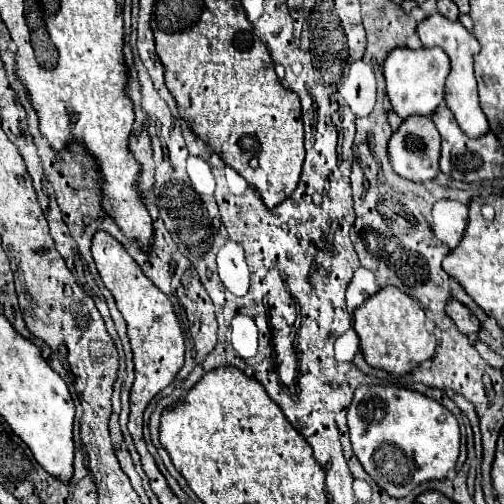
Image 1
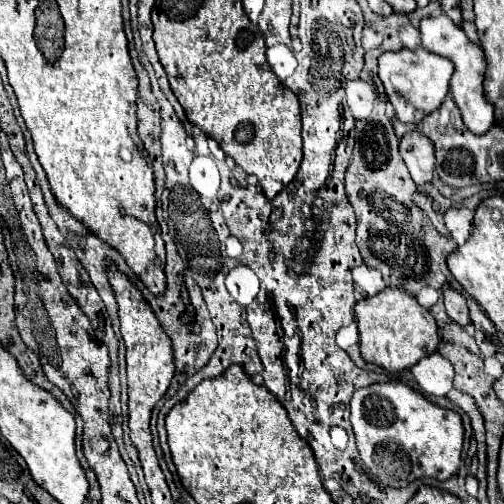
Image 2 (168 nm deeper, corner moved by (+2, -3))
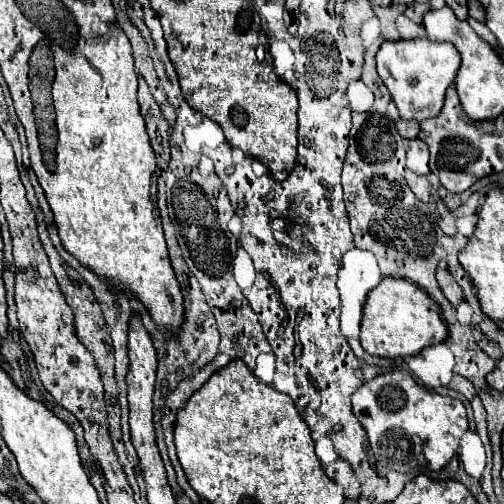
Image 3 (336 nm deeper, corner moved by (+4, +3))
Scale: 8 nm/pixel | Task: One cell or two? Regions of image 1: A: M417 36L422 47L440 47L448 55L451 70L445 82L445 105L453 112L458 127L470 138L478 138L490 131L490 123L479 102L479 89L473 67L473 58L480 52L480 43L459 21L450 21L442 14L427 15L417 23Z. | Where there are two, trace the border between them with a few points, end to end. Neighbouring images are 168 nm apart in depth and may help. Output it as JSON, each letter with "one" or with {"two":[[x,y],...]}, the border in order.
{"A":"one"}

